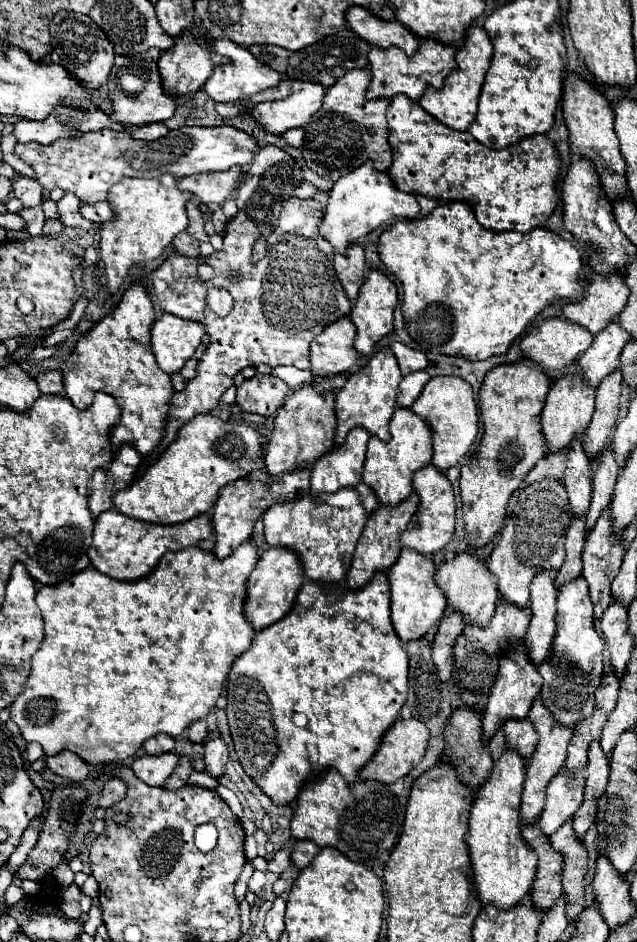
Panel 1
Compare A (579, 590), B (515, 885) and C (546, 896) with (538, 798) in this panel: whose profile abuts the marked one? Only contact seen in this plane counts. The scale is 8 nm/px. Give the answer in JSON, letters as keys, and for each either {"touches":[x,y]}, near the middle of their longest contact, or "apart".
{"A":{"touches":[553,716]},"B":{"touches":[522,791]},"C":{"touches":[529,822]}}

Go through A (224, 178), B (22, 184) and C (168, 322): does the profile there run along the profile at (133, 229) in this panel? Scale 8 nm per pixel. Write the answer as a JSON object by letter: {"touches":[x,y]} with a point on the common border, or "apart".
{"A":{"touches":[182,189]},"B":"apart","C":"apart"}

